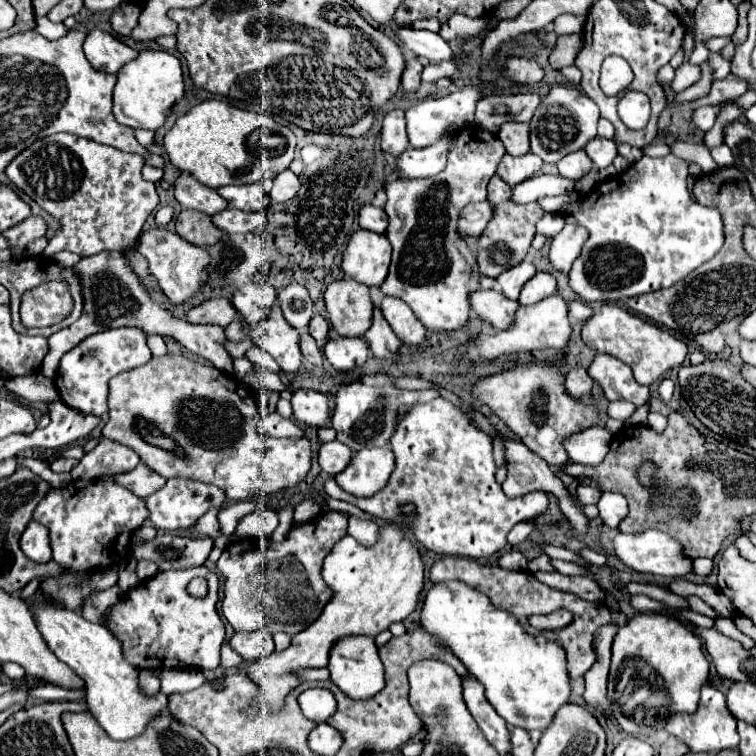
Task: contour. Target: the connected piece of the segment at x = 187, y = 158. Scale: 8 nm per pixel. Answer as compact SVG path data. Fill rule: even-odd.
M211 99L195 105L175 121L165 135L165 151L179 171L189 171L209 189L261 183L269 191L273 177L289 169L295 157L295 135L289 127L261 113L243 111L225 101Z

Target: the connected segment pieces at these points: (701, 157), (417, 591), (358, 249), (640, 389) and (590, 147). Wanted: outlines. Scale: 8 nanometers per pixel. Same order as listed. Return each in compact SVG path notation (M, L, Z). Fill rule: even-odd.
M677 137L669 147L671 147L673 155L681 157L681 159L684 159L688 163L696 163L704 173L711 173L715 171L713 169L717 168L708 148L702 143L689 144L687 141L683 141L683 139Z
M393 523L383 525L381 539L371 547L357 543L351 535L345 535L325 557L321 575L333 591L333 597L325 605L319 619L301 633L297 633L285 651L273 651L245 669L245 673L259 685L257 703L251 707L253 713L257 713L259 709L279 709L283 705L285 695L299 685L299 679L291 675L293 669L327 667L329 649L339 637L375 637L393 621L403 621L415 611L423 589L421 555L415 543L405 537L399 525Z
M359 229L347 243L341 267L347 277L369 287L379 287L387 277L389 263L391 245L387 237Z
M597 353L593 357L587 373L603 389L603 395L609 401L625 399L625 401L635 403L637 407L649 401L649 387L639 385L633 379L631 367L611 355Z
M595 137L593 141L589 141L585 145L585 153L589 155L589 159L595 163L595 167L599 169L605 169L613 163L613 159L619 155L617 153L617 145L615 141L611 139L601 139L601 137Z

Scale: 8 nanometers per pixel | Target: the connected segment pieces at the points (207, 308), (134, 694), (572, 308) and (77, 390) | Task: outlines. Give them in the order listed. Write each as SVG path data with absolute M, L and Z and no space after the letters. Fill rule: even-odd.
M209 299L187 313L189 323L221 325L221 327L227 327L235 317L237 317L237 311L233 309L229 299Z
M43 597L37 601L33 617L43 639L57 655L57 659L67 663L85 681L87 709L111 739L125 741L139 737L143 729L147 729L149 721L153 721L153 717L157 717L157 713L165 709L165 693L159 691L155 695L145 695L141 691L139 669L125 661L121 643L109 633L107 627L85 621L81 613L57 607Z
M573 301L569 303L569 319L575 319L575 321L585 321L593 315L593 309L581 301Z
M125 327L125 329L109 329L103 333L95 333L73 347L69 353L63 355L59 371L57 371L57 389L65 405L77 409L81 413L93 413L101 417L107 413L107 383L111 377L119 375L121 371L129 371L135 367L145 365L151 359L149 347L145 343L145 333L141 329Z

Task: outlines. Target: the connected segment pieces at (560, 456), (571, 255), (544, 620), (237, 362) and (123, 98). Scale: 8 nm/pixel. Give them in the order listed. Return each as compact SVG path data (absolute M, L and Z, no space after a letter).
M527 363L517 365L515 369L503 371L499 375L481 379L473 395L477 403L485 403L493 409L495 415L503 419L503 423L541 459L549 465L565 465L569 461L563 441L571 435L581 433L581 429L591 427L597 421L597 407L595 401L591 405L581 405L573 401L563 389L563 375L559 367L553 363Z
M567 223L563 227L563 231L557 233L551 241L549 261L553 263L553 267L563 273L569 273L571 263L579 257L585 241L587 241L587 229L581 225Z
M559 609L549 615L531 615L529 623L535 629L557 629L557 627L565 627L573 620L572 614L566 609Z
M233 358L234 375L239 381L254 370L254 365L247 358Z
M141 51L135 61L129 61L119 71L113 91L113 115L121 125L127 125L131 129L157 131L165 125L171 107L181 101L183 93L185 83L179 59L167 51Z

